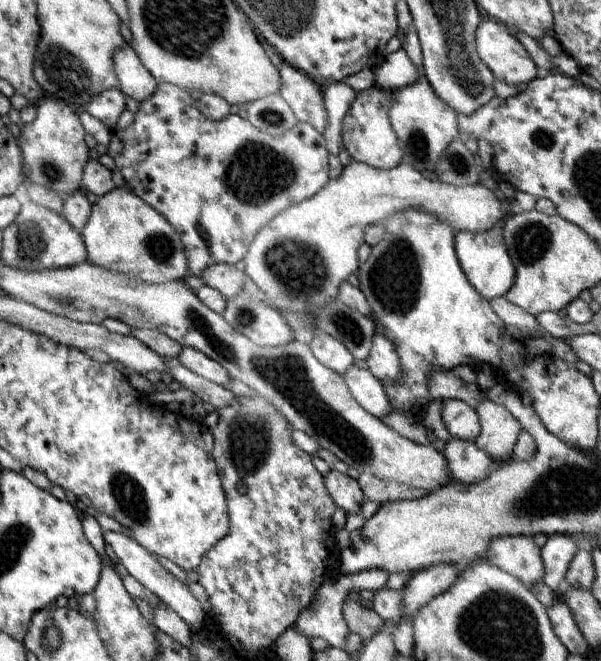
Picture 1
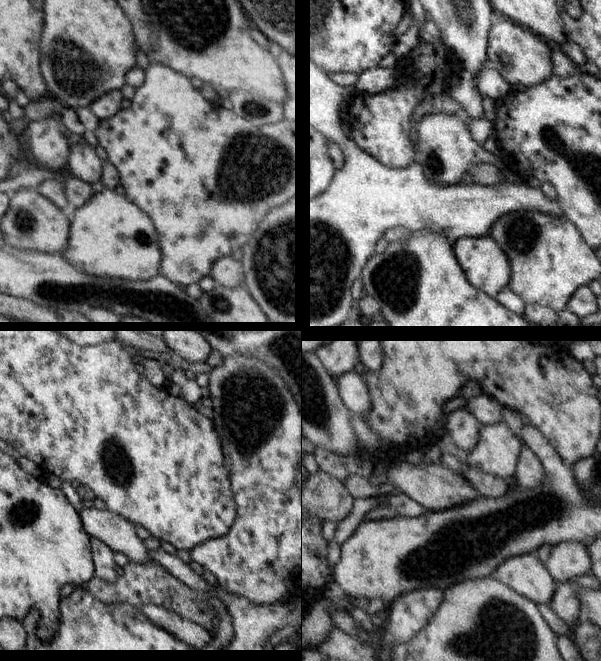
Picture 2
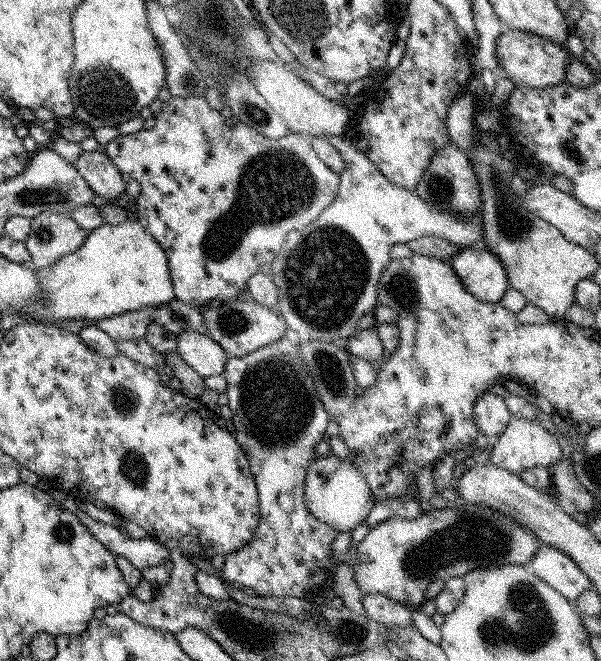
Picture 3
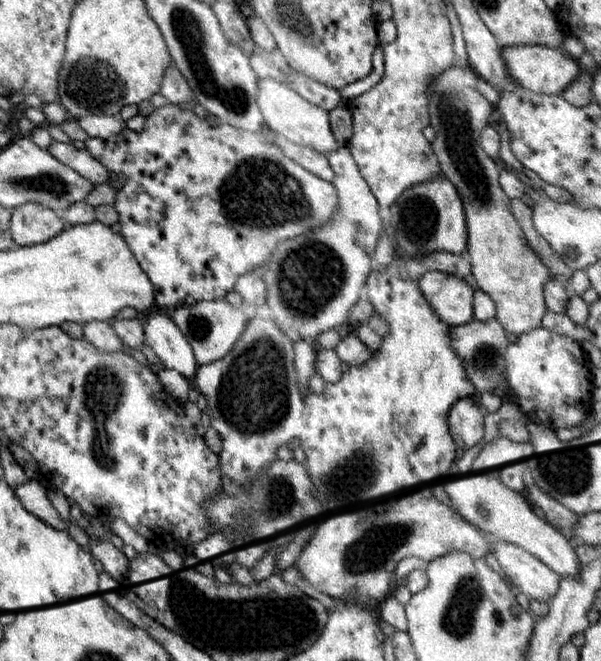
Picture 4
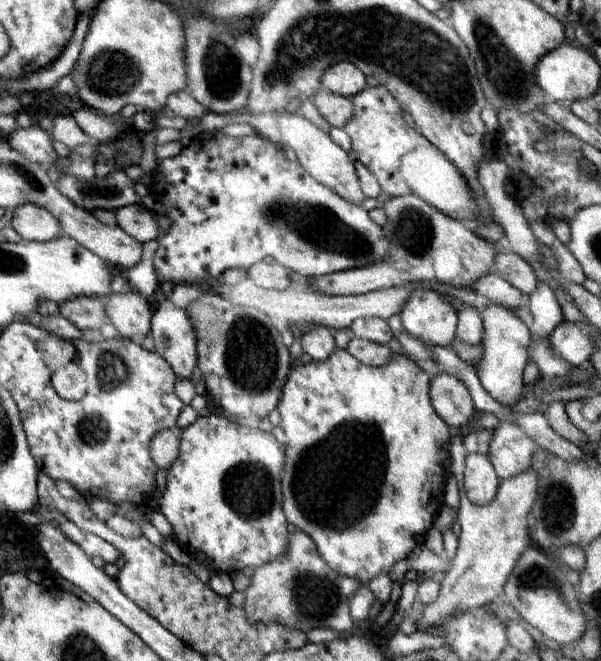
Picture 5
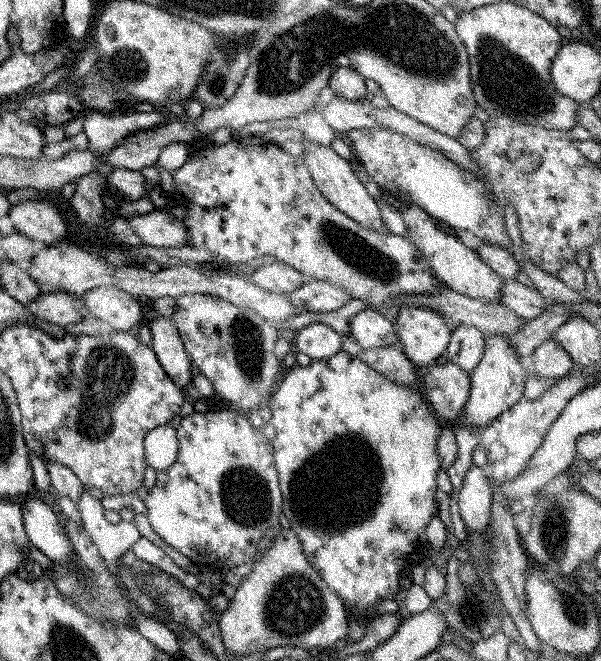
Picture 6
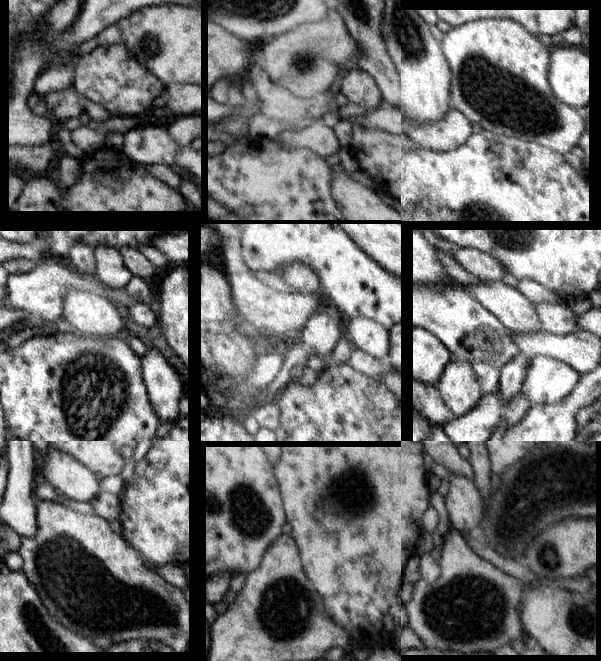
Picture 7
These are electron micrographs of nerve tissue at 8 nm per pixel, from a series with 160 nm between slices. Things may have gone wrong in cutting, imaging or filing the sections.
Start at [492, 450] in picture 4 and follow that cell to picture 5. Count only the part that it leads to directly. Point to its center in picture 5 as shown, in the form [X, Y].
[482, 483]

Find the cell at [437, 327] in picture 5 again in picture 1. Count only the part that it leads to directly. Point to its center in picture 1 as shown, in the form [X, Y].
[486, 263]

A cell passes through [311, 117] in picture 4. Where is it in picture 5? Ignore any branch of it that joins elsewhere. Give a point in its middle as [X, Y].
[316, 152]

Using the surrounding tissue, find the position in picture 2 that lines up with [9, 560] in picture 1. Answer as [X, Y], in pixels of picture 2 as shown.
[9, 548]

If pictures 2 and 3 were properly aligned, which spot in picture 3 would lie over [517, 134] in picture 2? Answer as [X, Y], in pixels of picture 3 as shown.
[523, 135]

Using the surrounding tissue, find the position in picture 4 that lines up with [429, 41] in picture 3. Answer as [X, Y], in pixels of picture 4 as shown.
[418, 44]

